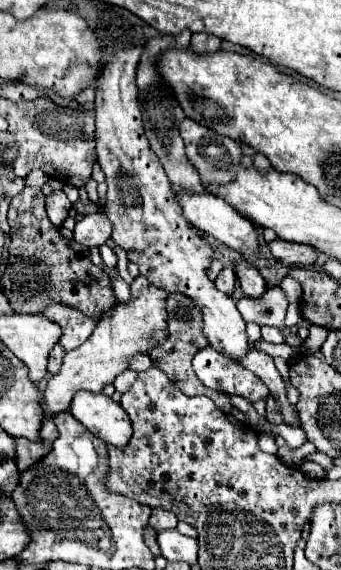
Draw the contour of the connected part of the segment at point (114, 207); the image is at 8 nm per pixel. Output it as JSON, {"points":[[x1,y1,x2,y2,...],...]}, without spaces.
{"points":[[140,45,118,51,102,69,96,89,96,155,106,175,108,197,104,215,112,221,112,239,120,245,132,263,138,265,152,285,182,293,202,311,202,333,208,343,222,355,240,361,248,351,246,323,242,321,232,297,220,293,208,279,206,271,214,259,214,249,202,239,188,219,180,213,180,205,162,163,148,145,138,107,136,69,140,61]]}

